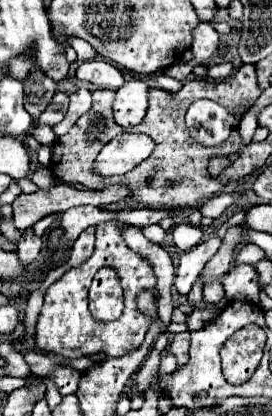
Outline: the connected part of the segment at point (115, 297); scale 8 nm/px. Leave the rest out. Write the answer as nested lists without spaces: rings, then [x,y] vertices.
[[[110,267],[100,269],[94,275],[92,287],[90,287],[90,313],[98,321],[114,321],[122,315],[124,297],[120,281],[116,279],[116,273],[110,271]]]

